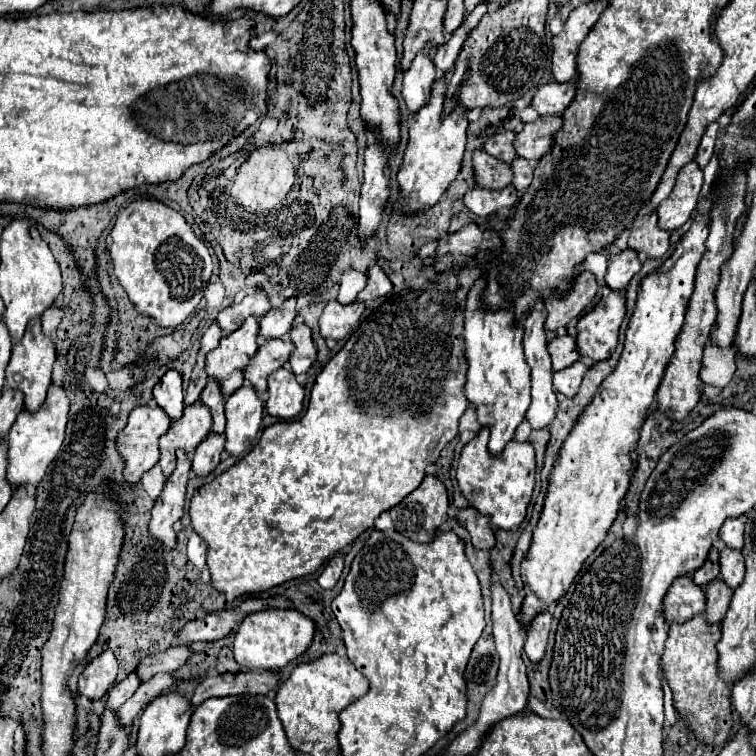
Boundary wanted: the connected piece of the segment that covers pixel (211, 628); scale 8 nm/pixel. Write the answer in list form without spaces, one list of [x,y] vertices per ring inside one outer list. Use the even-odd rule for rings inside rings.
[[[247,598],[239,606],[231,610],[217,610],[203,618],[187,622],[179,632],[179,644],[193,644],[193,642],[213,642],[225,638],[229,632],[237,630],[241,620],[247,614],[261,612],[267,608],[289,608],[291,604],[285,598]]]

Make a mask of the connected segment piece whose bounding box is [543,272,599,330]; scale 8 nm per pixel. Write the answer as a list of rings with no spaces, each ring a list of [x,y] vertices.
[[[583,272],[577,276],[573,290],[559,298],[559,296],[547,296],[543,300],[547,308],[547,320],[545,320],[545,330],[557,330],[565,328],[573,318],[581,316],[581,312],[593,302],[597,294],[597,280],[595,274]]]

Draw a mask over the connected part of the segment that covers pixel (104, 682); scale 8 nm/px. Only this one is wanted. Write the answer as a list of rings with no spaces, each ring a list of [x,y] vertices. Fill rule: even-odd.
[[[111,650],[93,658],[79,676],[79,694],[89,700],[99,700],[115,682],[117,660]]]

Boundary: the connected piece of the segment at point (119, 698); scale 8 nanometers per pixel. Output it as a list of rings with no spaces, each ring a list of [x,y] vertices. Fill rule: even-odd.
[[[131,672],[123,682],[115,684],[109,692],[107,692],[107,702],[105,702],[105,708],[107,710],[119,710],[121,704],[137,690],[137,686],[141,684],[141,680],[137,678],[135,672]]]

